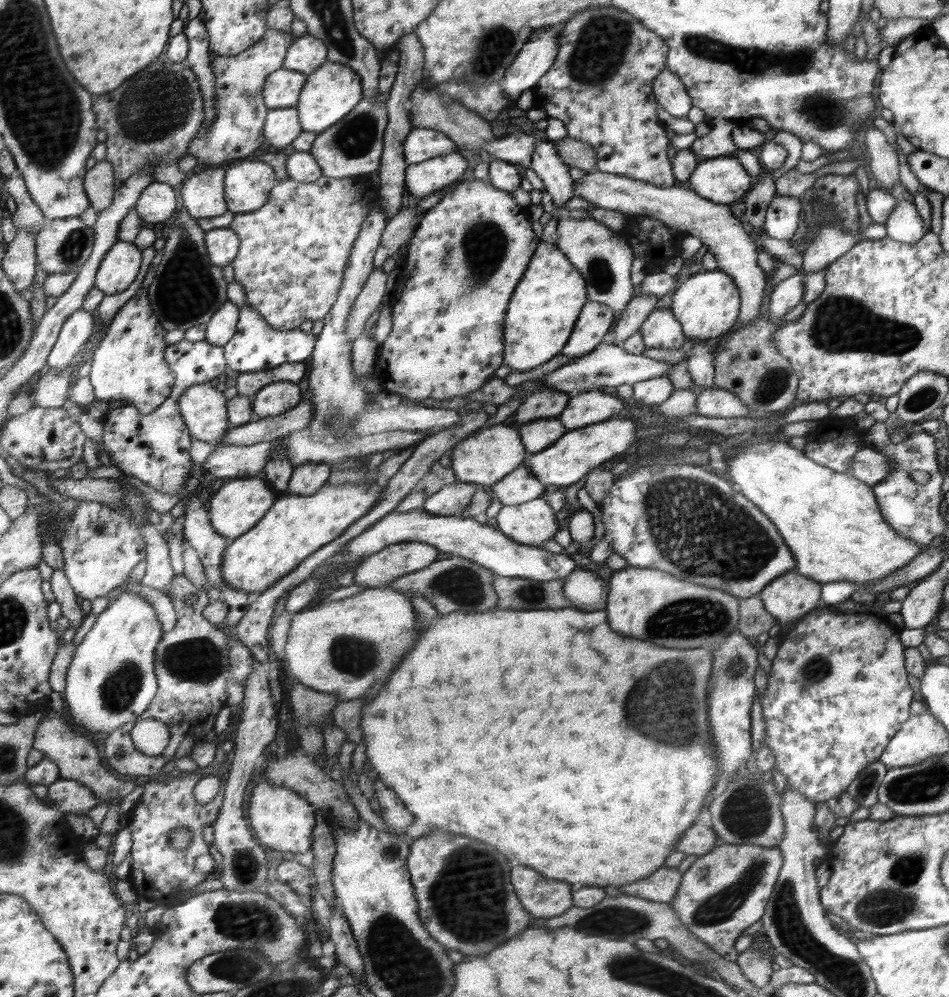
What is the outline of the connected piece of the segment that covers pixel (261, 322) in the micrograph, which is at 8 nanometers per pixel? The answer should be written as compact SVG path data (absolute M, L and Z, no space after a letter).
M234 280L229 284L230 301L240 307L240 324L236 336L225 346L225 353L229 367L240 373L275 369L288 362L304 361L314 352L316 335L309 331L306 333L300 328L294 330L278 330L266 323L261 314L258 314L247 304L247 292L241 282Z

